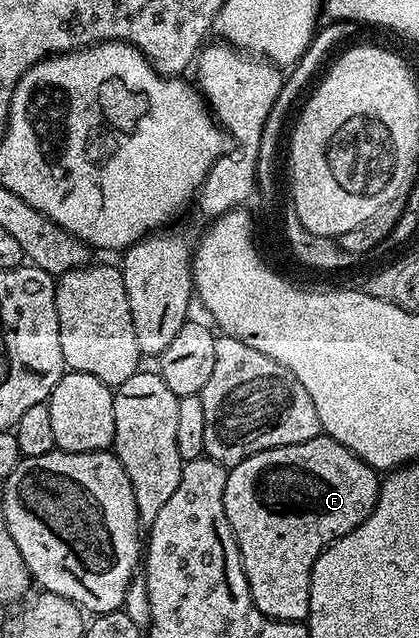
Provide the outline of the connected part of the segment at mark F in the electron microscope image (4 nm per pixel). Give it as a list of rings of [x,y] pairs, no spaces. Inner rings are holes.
[[[320,436],[301,444],[262,450],[227,470],[225,516],[241,552],[253,604],[266,618],[303,622],[309,612],[309,584],[317,556],[341,536],[353,532],[373,512],[381,478],[375,467],[363,462],[336,438]]]

